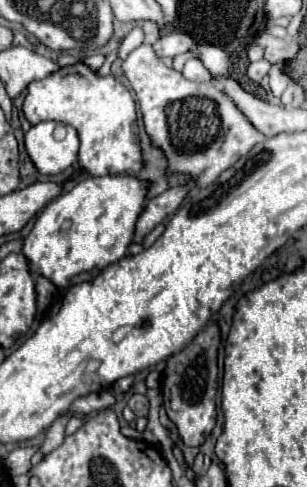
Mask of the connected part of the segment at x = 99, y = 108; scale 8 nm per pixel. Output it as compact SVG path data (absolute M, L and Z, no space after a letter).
M84 62L60 68L54 74L28 84L22 112L30 124L50 118L74 126L80 136L78 164L92 176L138 172L142 168L136 104L128 88L112 78L112 74L100 76Z

